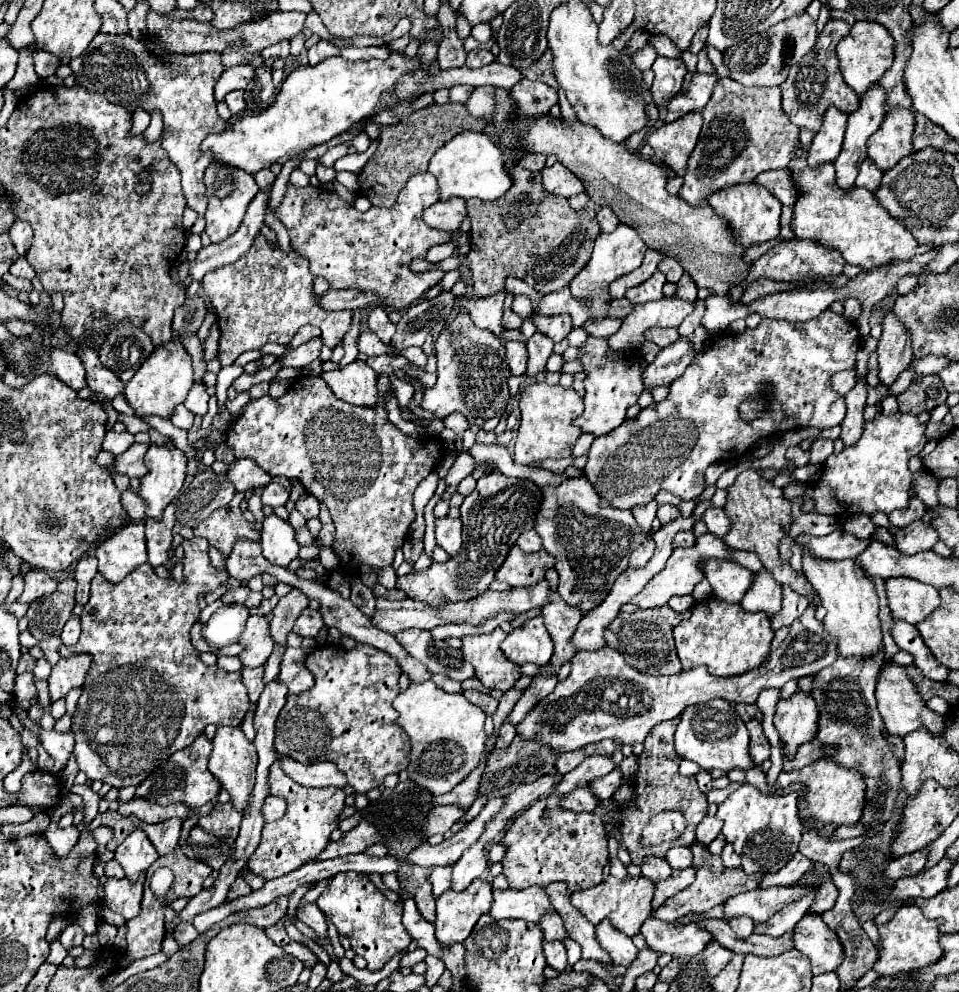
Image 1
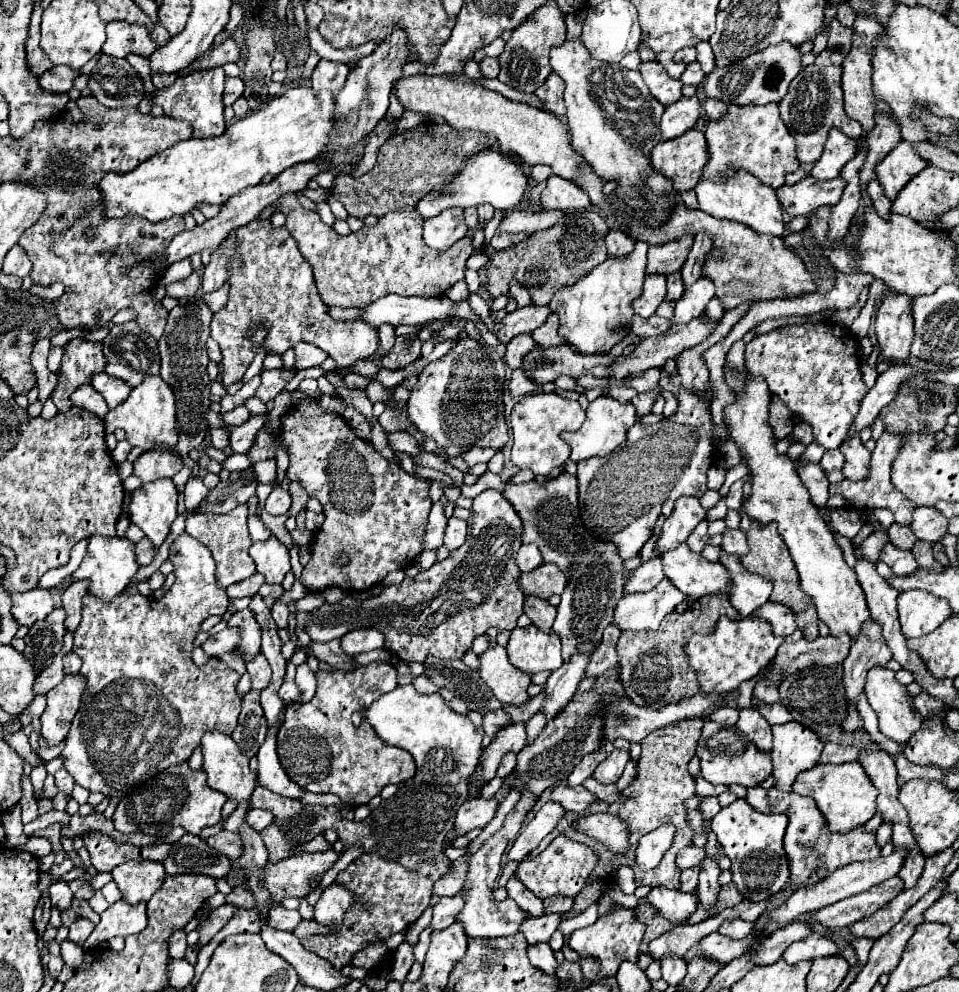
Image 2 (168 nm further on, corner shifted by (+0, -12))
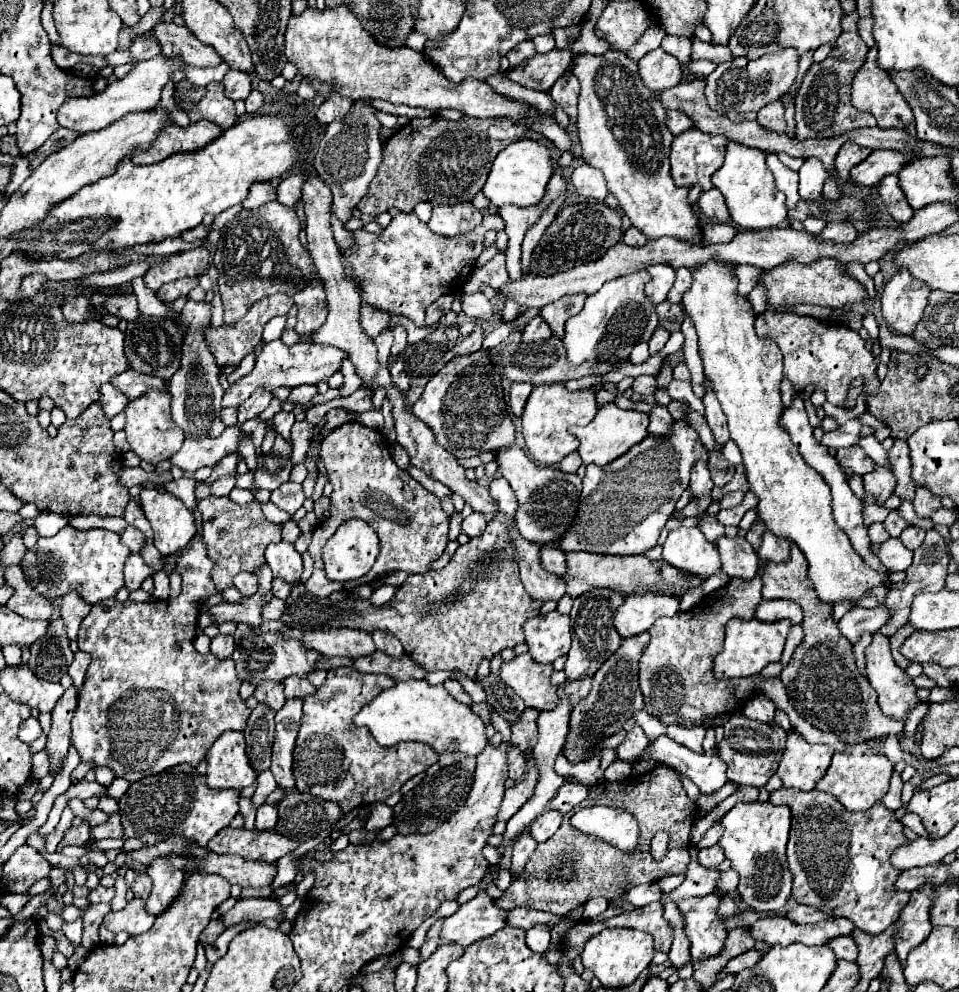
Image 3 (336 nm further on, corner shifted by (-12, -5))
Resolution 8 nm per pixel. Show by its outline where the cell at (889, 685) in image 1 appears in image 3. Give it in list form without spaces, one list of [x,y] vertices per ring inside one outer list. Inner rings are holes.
[[[875,632],[871,644],[865,648],[865,666],[867,666],[867,678],[871,688],[877,692],[879,696],[879,706],[883,710],[883,714],[893,716],[897,720],[905,720],[907,714],[917,706],[919,698],[915,696],[915,684],[913,680],[905,674],[903,668],[899,668],[893,658],[891,658],[891,650],[889,650],[889,638]]]

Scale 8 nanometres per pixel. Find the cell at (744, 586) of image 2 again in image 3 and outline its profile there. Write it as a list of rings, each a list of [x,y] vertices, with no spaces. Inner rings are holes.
[[[743,536],[717,538],[715,546],[721,554],[721,570],[729,578],[751,580],[757,574],[759,556],[753,552],[751,544]]]

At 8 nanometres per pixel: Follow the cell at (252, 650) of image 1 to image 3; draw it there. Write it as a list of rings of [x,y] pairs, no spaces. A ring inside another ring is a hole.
[[[261,682],[259,688],[253,694],[257,698],[257,702],[267,704],[271,710],[281,710],[285,704],[285,696],[283,696],[283,684],[281,682]]]

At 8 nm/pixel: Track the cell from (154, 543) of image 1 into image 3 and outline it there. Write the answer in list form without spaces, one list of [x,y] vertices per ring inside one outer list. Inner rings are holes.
[[[125,526],[125,530],[119,534],[119,538],[121,538],[121,542],[131,550],[131,552],[139,552],[141,550],[141,546],[143,546],[143,536],[141,536],[141,532],[135,528],[135,526]]]

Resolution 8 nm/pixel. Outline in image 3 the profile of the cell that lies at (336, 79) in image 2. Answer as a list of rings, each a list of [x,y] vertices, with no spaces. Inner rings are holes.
[[[331,94],[329,100],[325,100],[319,106],[315,118],[319,126],[329,126],[333,120],[343,120],[345,114],[351,110],[351,106],[353,106],[351,98],[341,98],[339,94]]]

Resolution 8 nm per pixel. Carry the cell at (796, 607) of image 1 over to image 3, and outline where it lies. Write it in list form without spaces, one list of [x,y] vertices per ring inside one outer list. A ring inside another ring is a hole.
[[[763,600],[755,610],[755,618],[761,622],[777,622],[787,618],[793,624],[801,624],[803,610],[793,600]]]

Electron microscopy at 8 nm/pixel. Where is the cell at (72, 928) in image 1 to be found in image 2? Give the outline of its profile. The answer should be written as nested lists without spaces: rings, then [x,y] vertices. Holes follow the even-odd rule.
[[[79,917],[75,923],[71,923],[69,927],[69,941],[77,943],[77,945],[83,945],[87,941],[87,937],[91,935],[93,931],[93,923],[89,919],[83,919]]]

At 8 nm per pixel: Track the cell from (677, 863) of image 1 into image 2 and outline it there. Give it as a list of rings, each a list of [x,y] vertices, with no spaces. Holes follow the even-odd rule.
[[[685,847],[683,851],[679,851],[679,855],[677,855],[677,867],[679,867],[679,871],[683,871],[683,869],[691,869],[691,867],[695,867],[695,865],[699,865],[701,863],[701,859],[703,859],[703,849],[699,849],[699,847]]]

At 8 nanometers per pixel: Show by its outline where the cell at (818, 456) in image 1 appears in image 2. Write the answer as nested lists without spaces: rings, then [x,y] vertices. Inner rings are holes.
[[[833,449],[833,451],[825,451],[821,463],[819,463],[825,471],[831,471],[831,469],[841,469],[843,467],[843,455],[839,449]]]

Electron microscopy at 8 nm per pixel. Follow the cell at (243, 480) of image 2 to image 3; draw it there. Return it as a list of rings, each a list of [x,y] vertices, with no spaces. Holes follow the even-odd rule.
[[[277,434],[275,438],[275,446],[277,446],[277,456],[275,454],[265,454],[259,456],[259,468],[255,472],[255,484],[259,488],[265,490],[275,490],[281,484],[285,484],[289,480],[289,474],[293,470],[293,462],[291,462],[291,444]]]

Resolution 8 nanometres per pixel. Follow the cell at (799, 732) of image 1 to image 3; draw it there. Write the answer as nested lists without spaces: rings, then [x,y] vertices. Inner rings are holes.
[[[789,732],[787,750],[781,758],[777,776],[785,788],[813,790],[817,780],[823,778],[833,756],[833,748],[825,744],[809,744],[799,732]]]

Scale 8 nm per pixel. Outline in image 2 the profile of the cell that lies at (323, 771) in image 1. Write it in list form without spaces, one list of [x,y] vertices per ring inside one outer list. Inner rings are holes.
[[[279,723],[275,725],[275,729],[269,731],[265,743],[261,745],[259,753],[257,753],[257,759],[259,759],[259,785],[279,793],[279,795],[285,795],[285,797],[293,797],[293,799],[299,799],[305,791],[303,787],[295,785],[285,769],[281,767],[279,763],[279,757],[277,757],[277,751],[275,751],[275,733],[279,729]]]

